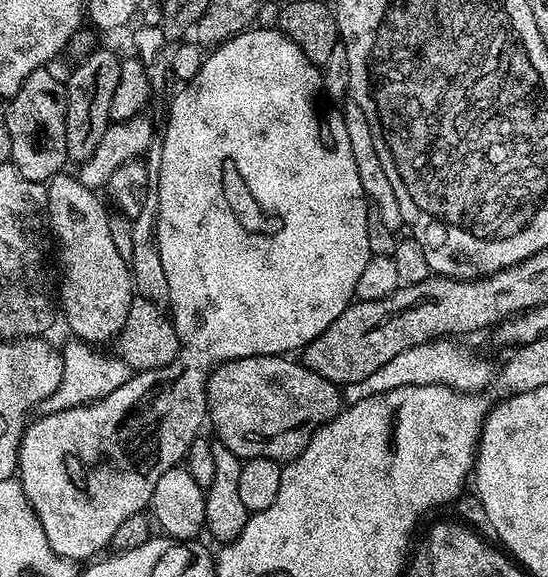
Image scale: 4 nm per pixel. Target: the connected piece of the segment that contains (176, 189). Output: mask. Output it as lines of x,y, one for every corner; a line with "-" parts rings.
258,30
242,31
236,38
229,39
221,47
213,48
203,58
199,72
179,86
178,96
170,103
170,116
166,119
166,135
163,134
161,136
162,160
158,166
158,177
156,180
158,189
158,229
156,232
156,242
158,244
158,252
160,253
160,262
164,265
164,274
168,277
168,293
170,294
168,314
178,334
178,356
167,367
157,367
149,373
135,373
131,379
124,381
124,385
120,385
120,389
115,389
113,393
108,393
108,397
98,399
94,403
79,405
77,407
65,407
64,410
57,411
51,415
45,413
39,414
39,419
31,427
29,424
22,432
22,440
18,446
18,470
16,472
16,479
17,482
21,483
24,489
24,497
30,502
30,508
33,509
40,521
40,525
44,529
44,537
48,537
48,545
52,545
54,552
62,559
72,559
75,561
81,561
81,559
86,559
85,561
93,560
95,556
102,553
97,553
97,551
107,550
110,547
112,533
116,533
116,525
120,525
120,521
124,521
124,517
143,514
151,506
153,490
156,487
157,481
160,480
160,477
163,477
164,473
173,467
179,466
185,460
188,449
194,444
195,439
199,438
201,431
198,430
201,429
202,423
204,427
204,424
207,422
206,376
210,374
213,368
217,367
219,363
226,362
228,359
243,359
244,357
252,357
253,355
286,355
287,353
301,352
302,348
309,345
312,340
320,337
320,333
324,333
324,329
328,329
328,325
332,325
332,321
336,321
336,317
340,317
340,313
344,313
344,309
348,309
351,303
355,302
356,281
360,281
360,272
364,270
364,265
368,265
371,253
368,249
368,200
364,193
364,185
360,185
360,176
356,174
356,160
352,157
352,145
348,142
348,129
344,129
341,110
334,108
333,111
332,108
325,107
322,104
324,92
322,89
322,72
320,68
316,64
310,63
308,57
304,57
302,50
287,35
283,35
281,30

